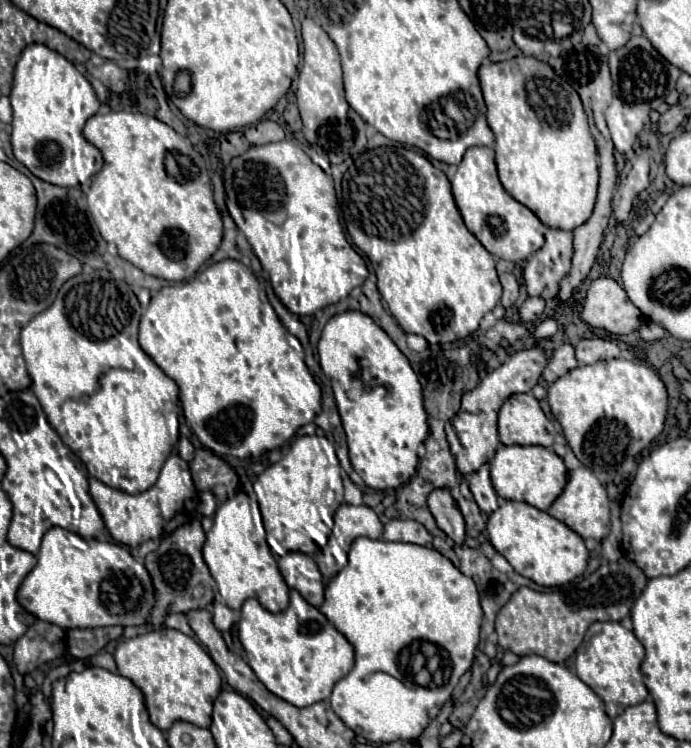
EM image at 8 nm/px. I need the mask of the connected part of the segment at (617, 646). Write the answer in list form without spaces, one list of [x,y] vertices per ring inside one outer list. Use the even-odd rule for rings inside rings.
[[[595,622],[589,626],[583,644],[577,648],[575,670],[577,676],[605,702],[605,712],[613,720],[627,706],[639,704],[647,698],[647,688],[641,676],[641,662],[645,648],[631,630],[625,630],[619,622]]]

